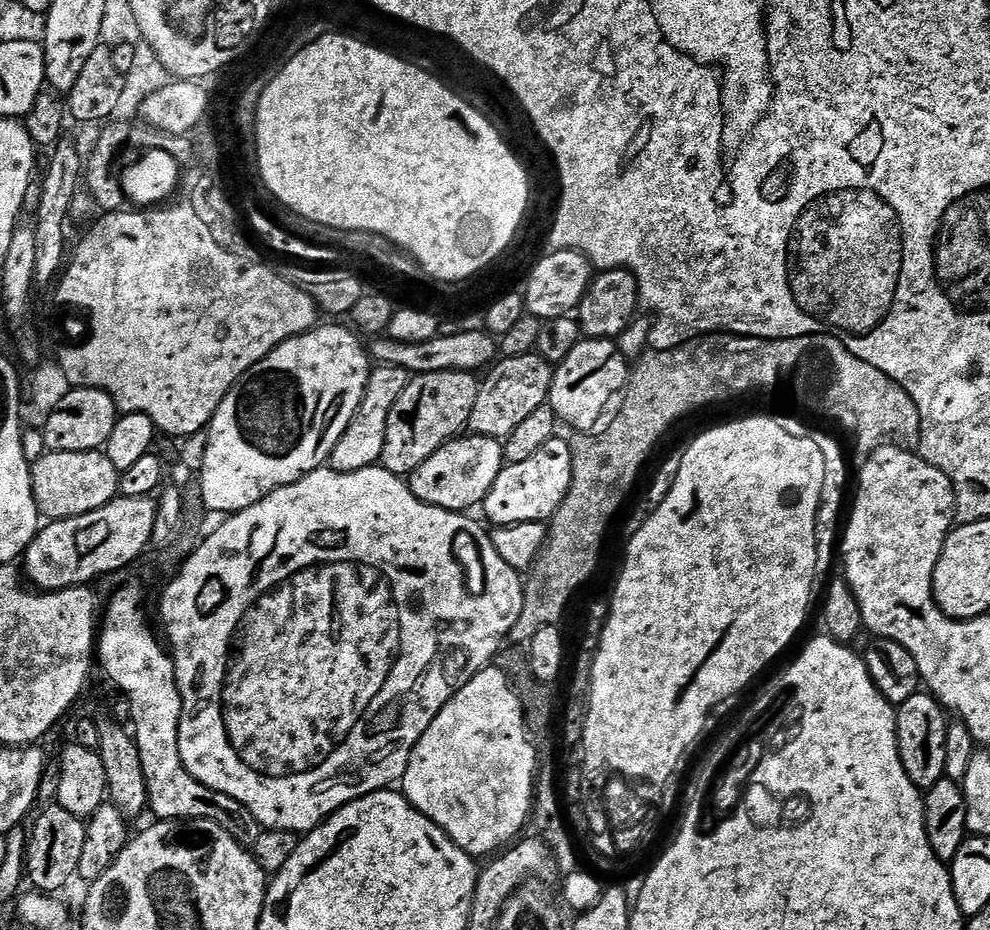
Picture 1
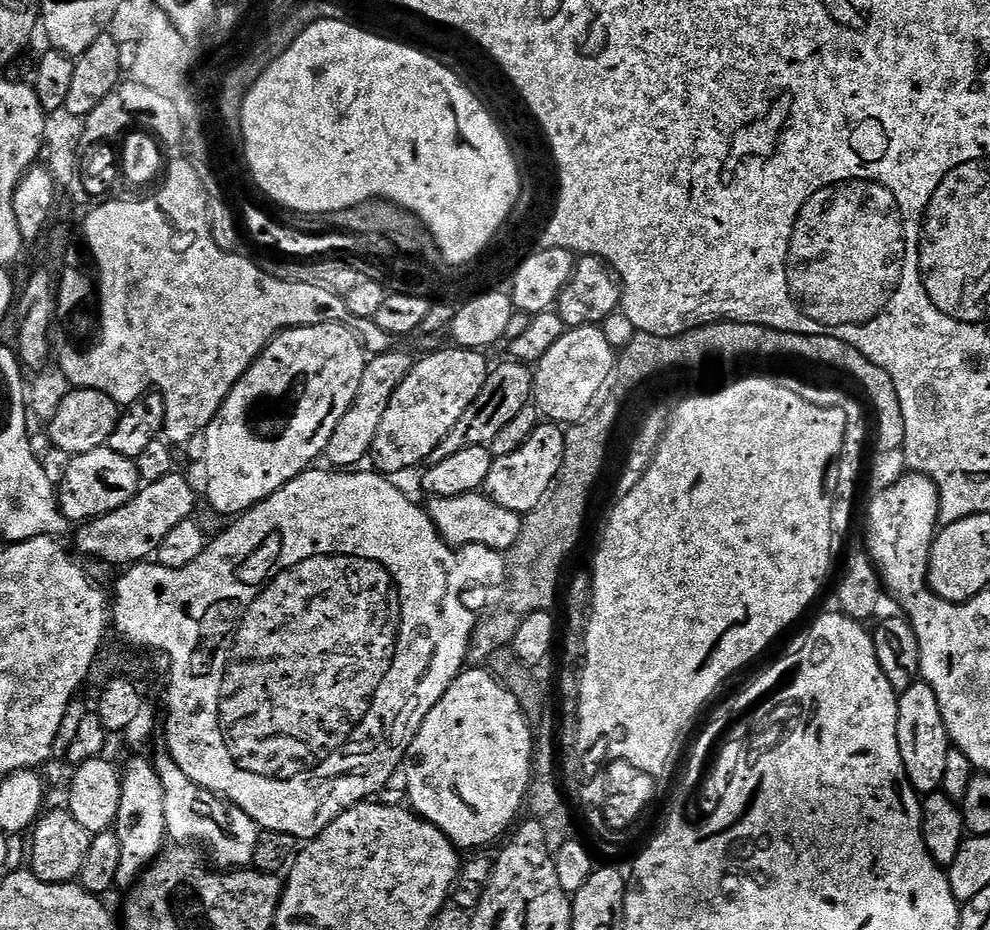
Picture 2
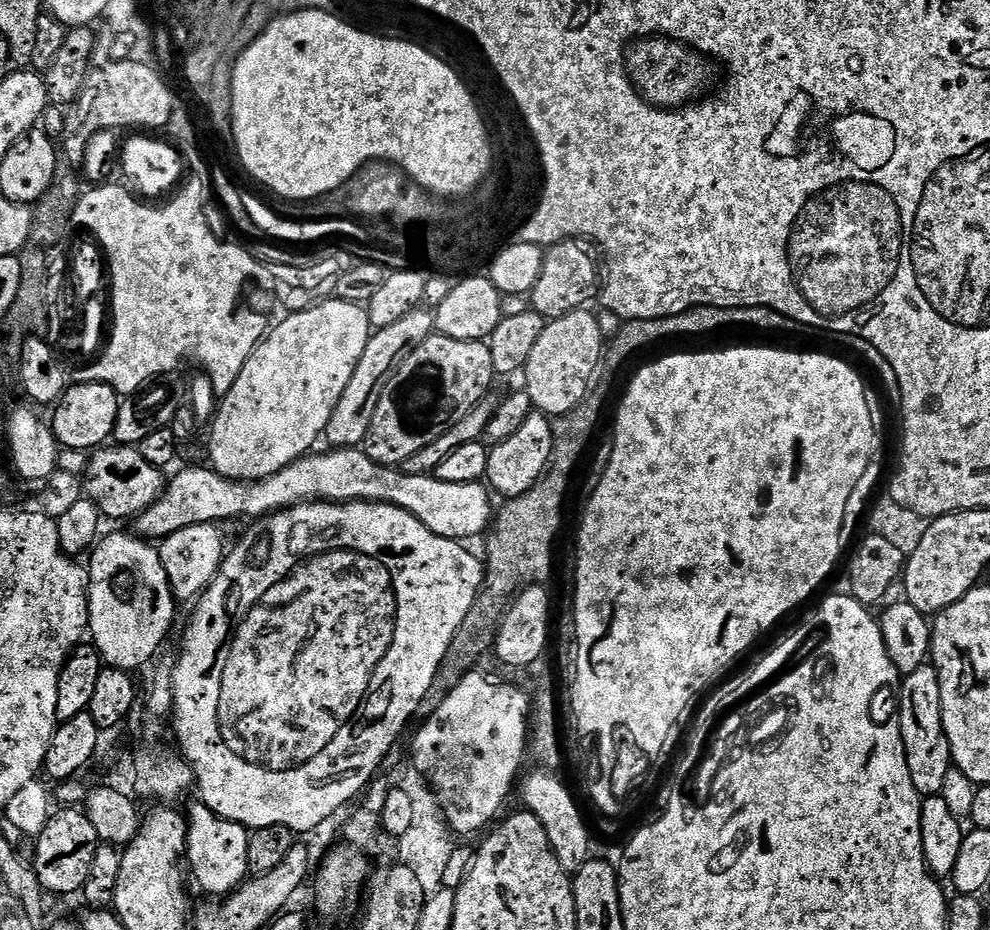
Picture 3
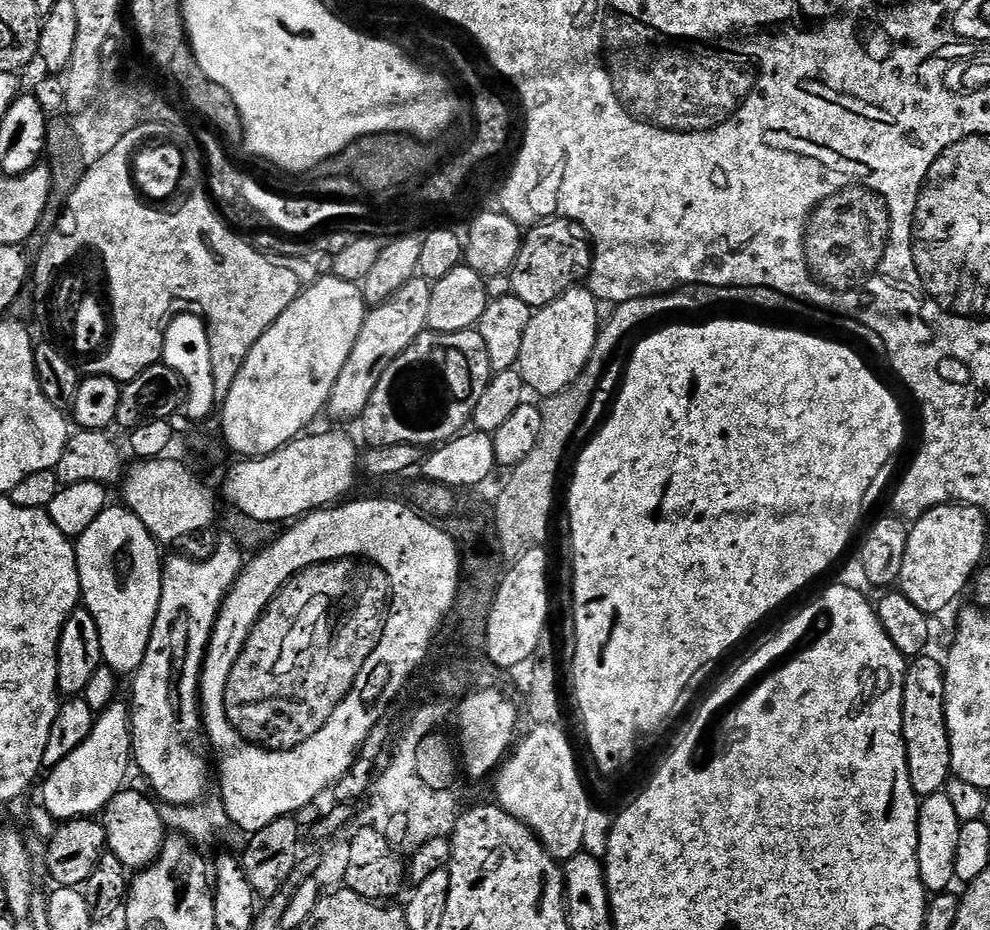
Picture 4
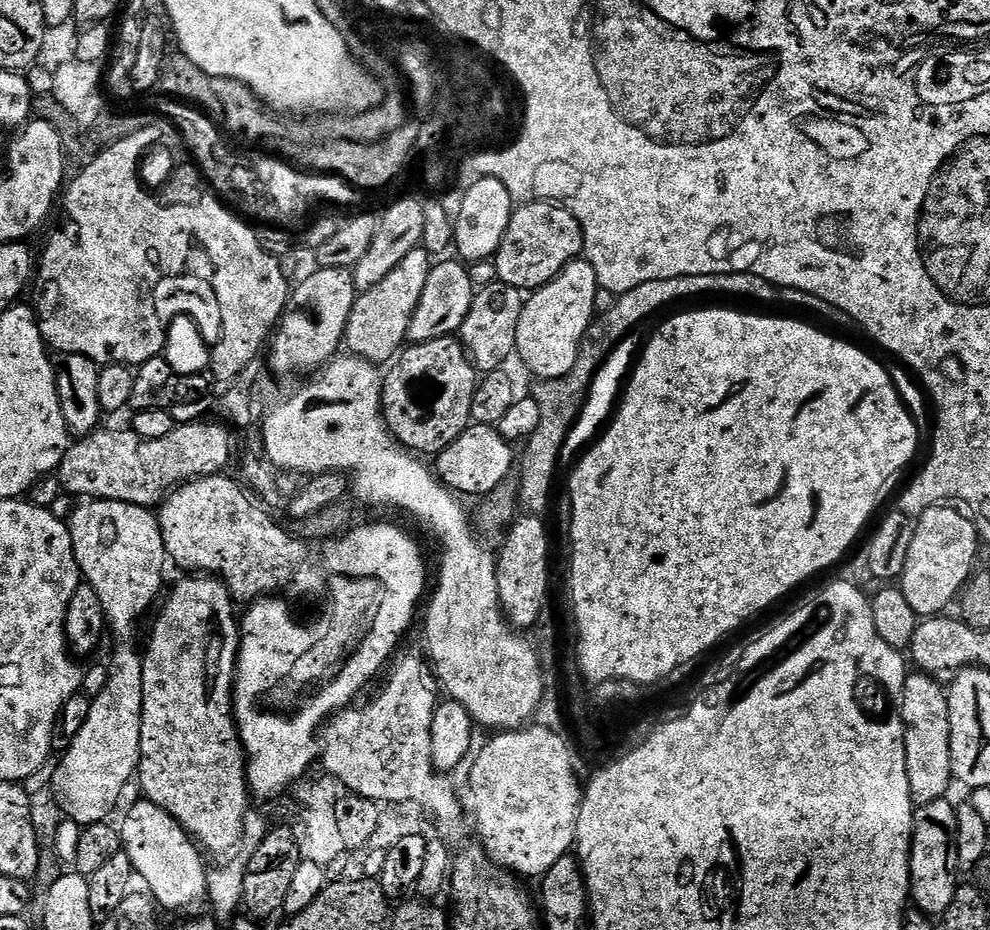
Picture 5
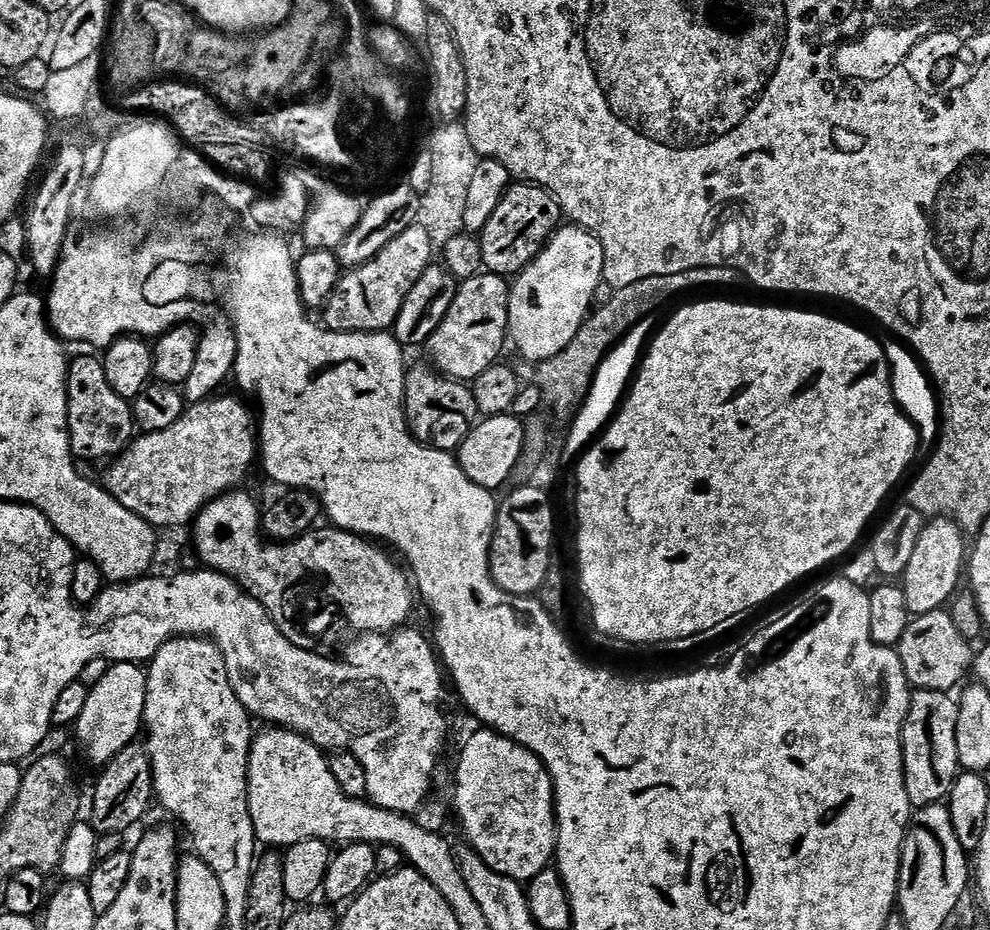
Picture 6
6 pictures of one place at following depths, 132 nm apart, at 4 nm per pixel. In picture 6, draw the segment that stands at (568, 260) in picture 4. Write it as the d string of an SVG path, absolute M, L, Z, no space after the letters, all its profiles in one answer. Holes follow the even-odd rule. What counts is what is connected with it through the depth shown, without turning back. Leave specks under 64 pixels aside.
M527 182L513 183L504 192L502 202L490 214L490 222L478 233L484 268L495 276L514 278L544 249L553 232L561 227L560 204L551 192Z

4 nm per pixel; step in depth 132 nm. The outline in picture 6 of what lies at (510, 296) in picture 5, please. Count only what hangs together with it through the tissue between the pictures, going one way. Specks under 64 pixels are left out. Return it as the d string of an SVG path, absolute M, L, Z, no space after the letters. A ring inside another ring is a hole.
M481 270L477 276L463 281L457 287L456 297L442 318L442 324L430 334L426 351L433 365L443 375L454 380L471 382L490 365L501 359L500 351L508 340L508 311L510 310L510 284L503 276Z

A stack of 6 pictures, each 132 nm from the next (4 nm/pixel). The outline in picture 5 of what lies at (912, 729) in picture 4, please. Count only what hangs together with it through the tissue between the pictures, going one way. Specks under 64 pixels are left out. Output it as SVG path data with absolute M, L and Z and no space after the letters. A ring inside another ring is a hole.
M913 671L904 683L899 706L904 723L906 778L910 778L913 805L943 800L949 795L948 787L954 784L950 754L950 710L945 685L924 672Z

